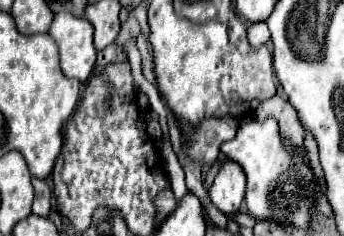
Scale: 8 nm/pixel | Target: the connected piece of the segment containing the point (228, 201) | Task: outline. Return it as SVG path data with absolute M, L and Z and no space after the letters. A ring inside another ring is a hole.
M227 161L209 187L211 201L227 215L237 213L245 197L245 171L239 163Z

